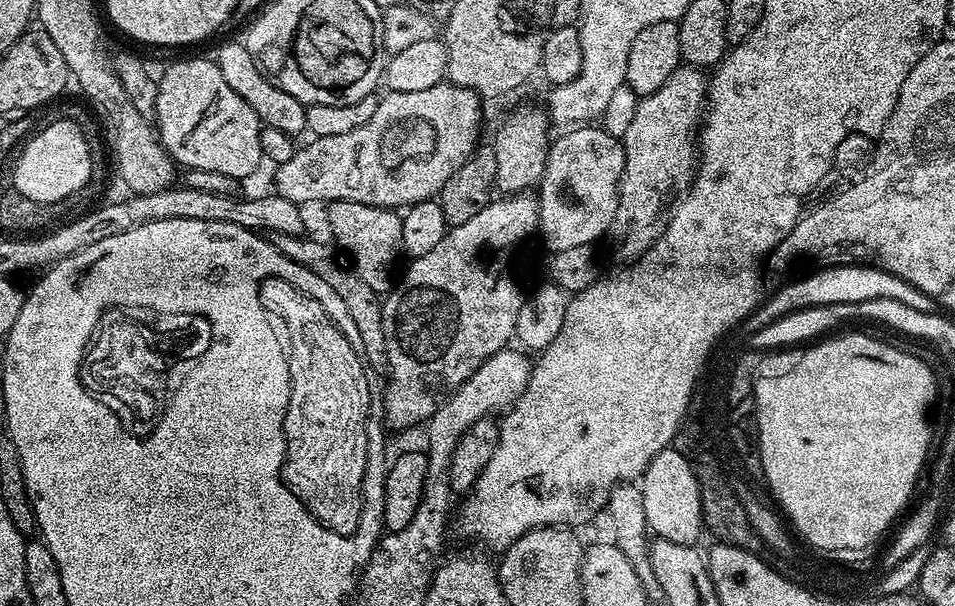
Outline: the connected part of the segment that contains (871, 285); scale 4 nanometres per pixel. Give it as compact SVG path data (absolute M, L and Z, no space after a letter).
M840 264L827 265L800 280L796 280L785 288L780 288L772 297L765 299L760 307L753 310L751 317L759 318L761 325L772 324L783 320L806 308L828 307L831 304L857 304L858 302L874 300L890 300L902 302L903 305L932 313L937 311L938 302L933 296L925 294L904 279L883 271L875 265Z

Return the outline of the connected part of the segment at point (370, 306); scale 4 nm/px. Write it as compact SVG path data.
M280 232L280 245L277 246L277 249L294 262L306 266L306 270L314 270L314 274L318 274L318 278L326 278L326 283L346 301L346 307L350 309L350 314L354 318L354 323L362 338L363 355L369 361L371 361L370 359L383 361L382 310L384 306L381 297L374 290L370 290L370 286L366 286L366 282L362 282L362 278L358 278L355 268L347 259L340 260L341 253L331 243L328 245L323 244L320 240L308 239L304 236L287 236Z

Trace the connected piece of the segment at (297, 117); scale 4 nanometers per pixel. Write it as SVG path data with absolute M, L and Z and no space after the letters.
M232 40L229 44L224 44L214 53L214 59L218 70L222 70L222 78L226 78L226 83L234 94L238 94L258 114L261 125L269 128L282 130L286 135L293 138L299 137L299 132L306 129L306 106L298 102L298 98L290 98L286 90L279 88L275 80L265 76L263 68L257 64L255 58L250 54L247 43Z

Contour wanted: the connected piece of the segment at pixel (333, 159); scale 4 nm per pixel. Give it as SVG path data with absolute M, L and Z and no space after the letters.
M451 82L430 86L430 90L388 92L380 96L374 118L358 130L347 134L334 134L334 138L317 136L309 144L297 147L290 162L282 162L275 169L275 195L290 198L290 202L307 206L315 200L331 202L349 200L366 206L404 210L409 206L439 197L442 186L462 162L466 162L477 147L476 131L480 128L481 97Z

